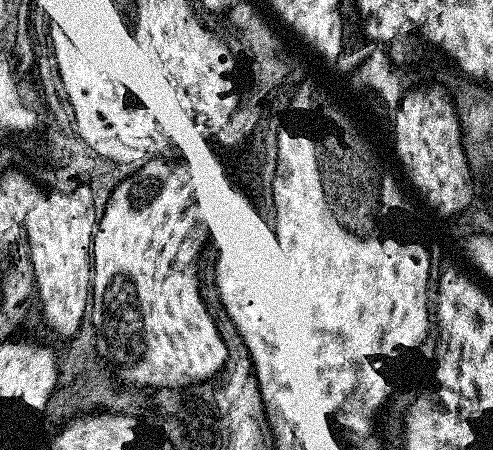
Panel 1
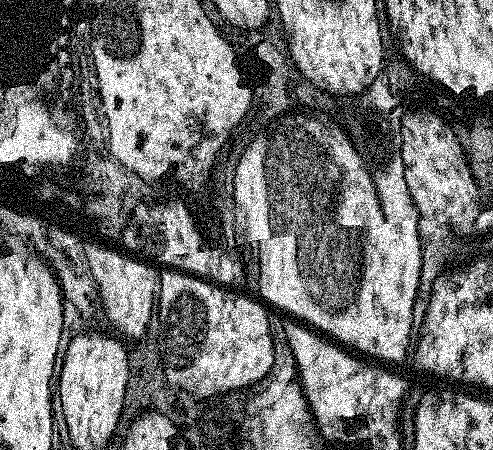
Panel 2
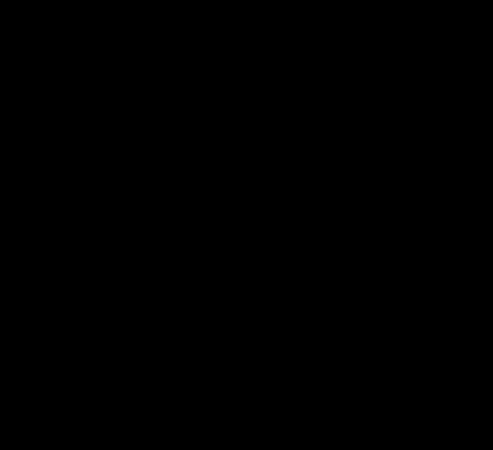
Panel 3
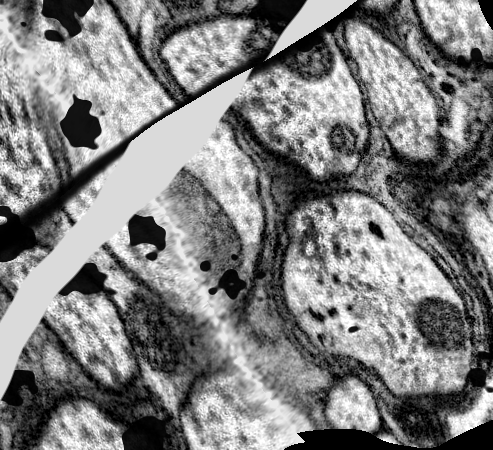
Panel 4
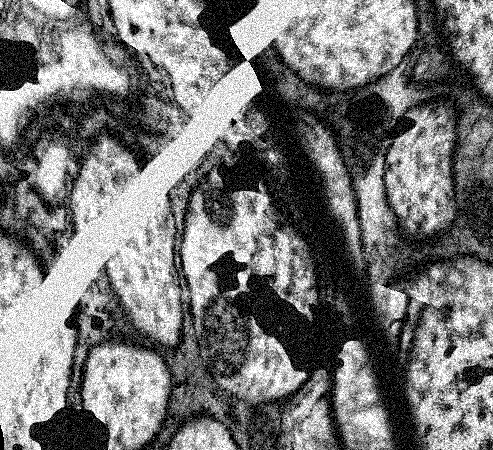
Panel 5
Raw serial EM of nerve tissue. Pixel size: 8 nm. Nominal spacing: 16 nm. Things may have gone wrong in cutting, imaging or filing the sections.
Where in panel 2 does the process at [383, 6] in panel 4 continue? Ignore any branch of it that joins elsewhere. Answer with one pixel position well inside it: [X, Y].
[93, 386]

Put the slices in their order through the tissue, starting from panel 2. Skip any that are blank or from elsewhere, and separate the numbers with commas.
2, 5, 1, 4

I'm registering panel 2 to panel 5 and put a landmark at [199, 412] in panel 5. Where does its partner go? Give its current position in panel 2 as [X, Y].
[148, 405]

